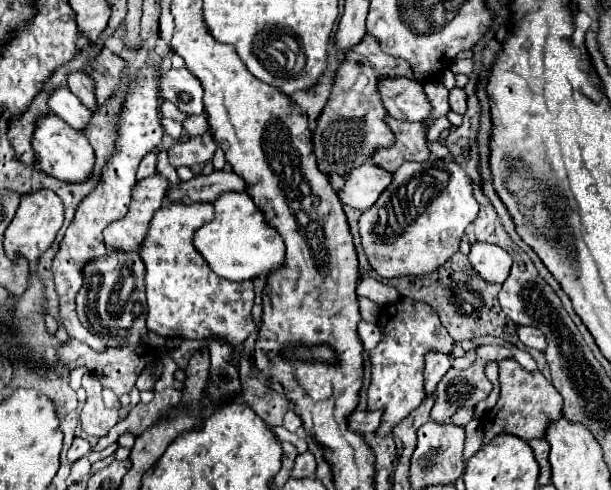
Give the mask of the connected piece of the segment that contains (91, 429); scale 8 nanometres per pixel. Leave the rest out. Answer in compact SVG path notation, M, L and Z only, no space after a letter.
M90 372L82 376L82 388L86 390L86 404L80 412L80 428L90 436L100 438L118 422L118 410L106 410L102 400L102 384Z

